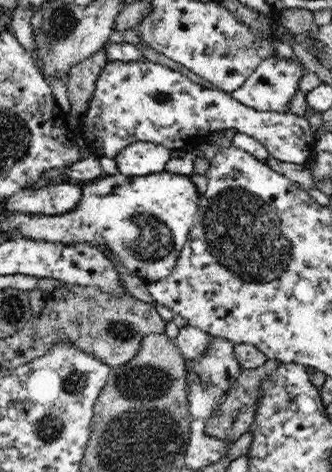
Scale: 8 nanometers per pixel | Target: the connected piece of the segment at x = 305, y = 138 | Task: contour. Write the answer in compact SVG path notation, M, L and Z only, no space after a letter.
M149 60L108 61L96 80L92 99L83 115L84 136L94 155L115 159L124 147L136 142L152 142L167 147L168 150L192 149L209 139L219 130L234 130L251 135L268 148L270 156L280 162L304 164L314 153L316 132L310 127L308 118L284 112L256 111L236 101L228 92L218 88L205 88L192 82L186 75L172 70L170 67Z

